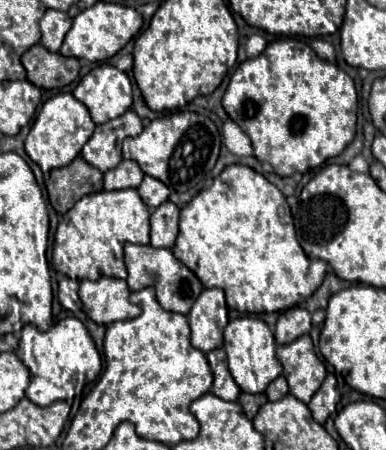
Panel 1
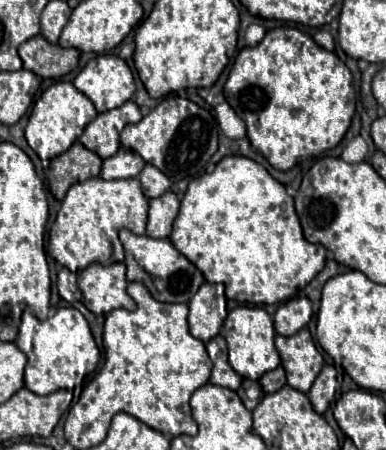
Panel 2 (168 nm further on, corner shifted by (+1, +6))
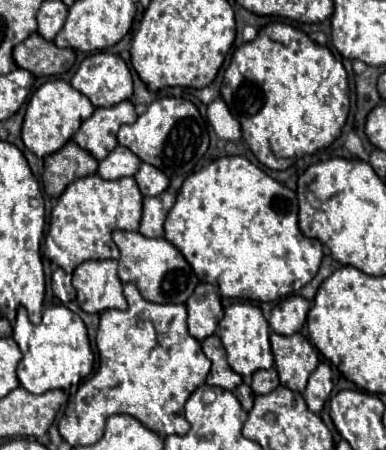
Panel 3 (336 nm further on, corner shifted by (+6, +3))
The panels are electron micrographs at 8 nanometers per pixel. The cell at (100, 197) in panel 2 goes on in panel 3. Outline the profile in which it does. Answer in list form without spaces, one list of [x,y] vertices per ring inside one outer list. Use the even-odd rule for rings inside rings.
[[[95,173],[69,183],[51,213],[43,255],[65,269],[65,273],[73,273],[73,269],[87,259],[119,259],[119,249],[113,243],[111,233],[115,229],[137,231],[141,203],[143,195],[133,177],[105,181]]]

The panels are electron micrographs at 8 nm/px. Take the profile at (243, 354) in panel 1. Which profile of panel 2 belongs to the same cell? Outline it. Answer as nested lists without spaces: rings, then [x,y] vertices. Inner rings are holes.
[[[238,306],[228,312],[224,326],[220,330],[220,336],[224,336],[228,344],[228,356],[230,356],[230,366],[238,370],[242,378],[248,380],[260,380],[262,374],[276,370],[280,366],[280,356],[274,348],[274,324],[266,310],[254,308],[254,306]]]

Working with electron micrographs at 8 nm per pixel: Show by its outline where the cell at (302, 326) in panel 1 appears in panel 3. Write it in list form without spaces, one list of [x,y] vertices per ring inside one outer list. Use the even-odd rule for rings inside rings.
[[[289,295],[273,307],[269,325],[279,335],[293,335],[303,327],[307,311],[309,311],[309,301],[305,297]]]

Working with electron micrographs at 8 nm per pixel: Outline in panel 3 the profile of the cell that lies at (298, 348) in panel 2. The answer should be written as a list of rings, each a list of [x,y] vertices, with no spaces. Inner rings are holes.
[[[271,333],[271,351],[281,385],[303,393],[309,375],[319,363],[315,347],[299,333],[289,337]]]

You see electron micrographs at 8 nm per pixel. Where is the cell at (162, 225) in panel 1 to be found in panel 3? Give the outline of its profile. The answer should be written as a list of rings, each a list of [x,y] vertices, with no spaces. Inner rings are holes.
[[[169,191],[157,197],[145,197],[139,233],[145,237],[163,237],[163,223],[173,205],[175,205],[175,195]]]

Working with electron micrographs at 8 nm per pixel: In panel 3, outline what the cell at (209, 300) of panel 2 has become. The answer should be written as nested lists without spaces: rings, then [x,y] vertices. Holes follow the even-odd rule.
[[[199,283],[185,305],[189,311],[189,333],[197,341],[203,341],[205,337],[213,335],[217,323],[223,317],[219,289],[211,283]]]

